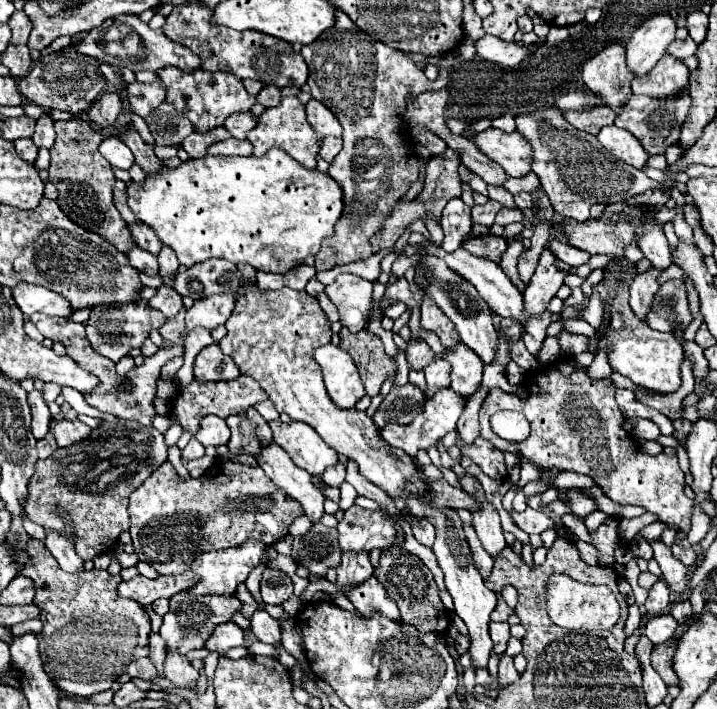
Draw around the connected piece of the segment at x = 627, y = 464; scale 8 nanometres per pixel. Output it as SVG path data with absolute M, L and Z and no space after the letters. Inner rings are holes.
M567 358L567 360L559 360L555 364L549 364L545 368L537 368L533 372L525 374L525 388L529 390L529 394L525 398L515 396L515 394L505 394L499 388L489 390L485 402L479 410L479 428L481 428L481 436L485 440L493 442L501 452L511 452L519 460L529 460L539 472L543 472L543 470L549 472L549 470L557 468L559 472L585 474L585 476L593 478L599 484L599 488L605 492L605 496L609 496L613 502L623 504L623 506L625 504L643 506L647 512L657 514L657 520L667 524L669 528L681 530L683 534L689 532L689 522L693 516L695 502L685 496L685 474L679 468L677 454L661 452L657 456L649 456L649 454L643 454L639 450L635 438L631 438L631 434L627 434L623 428L625 418L619 412L619 406L615 402L615 388L611 384L611 380L593 382L585 374L585 368L581 368L573 358ZM499 410L523 412L531 424L531 436L519 444L509 444L503 438L499 438L491 430L491 424L489 424L489 418Z

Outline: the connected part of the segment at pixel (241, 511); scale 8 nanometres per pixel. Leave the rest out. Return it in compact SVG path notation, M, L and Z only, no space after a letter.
M215 460L201 478L181 478L171 462L155 470L129 498L129 532L135 554L159 574L181 574L193 564L193 554L225 550L255 538L267 546L283 538L291 522L303 516L301 506L281 494L259 466Z

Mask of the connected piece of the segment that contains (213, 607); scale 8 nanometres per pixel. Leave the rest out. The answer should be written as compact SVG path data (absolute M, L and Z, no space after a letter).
M189 592L175 594L169 600L169 612L163 616L163 626L161 626L159 634L163 636L163 640L167 642L167 646L171 650L179 650L185 656L189 650L203 648L203 644L211 636L213 628L217 624L229 622L233 614L241 612L241 606L243 604L235 596L197 596L197 594L189 594Z

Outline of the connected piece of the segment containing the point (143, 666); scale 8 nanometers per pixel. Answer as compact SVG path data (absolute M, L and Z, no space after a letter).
M139 658L139 660L131 662L127 666L127 674L131 678L141 678L141 680L153 680L153 678L157 678L155 664L149 658Z

